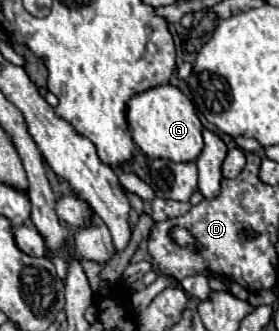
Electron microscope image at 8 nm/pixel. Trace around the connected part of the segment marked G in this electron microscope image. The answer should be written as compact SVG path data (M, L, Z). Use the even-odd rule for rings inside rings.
M172 84L150 88L128 102L128 126L136 146L148 158L164 158L172 162L192 162L204 148L202 122L192 102Z

